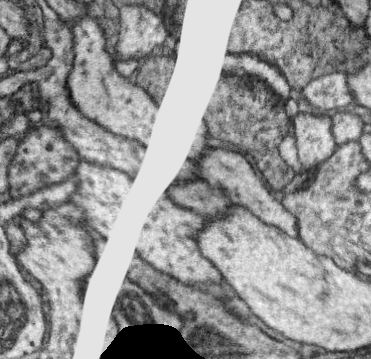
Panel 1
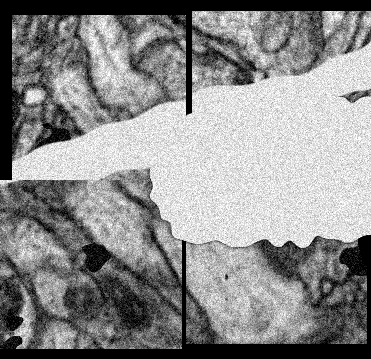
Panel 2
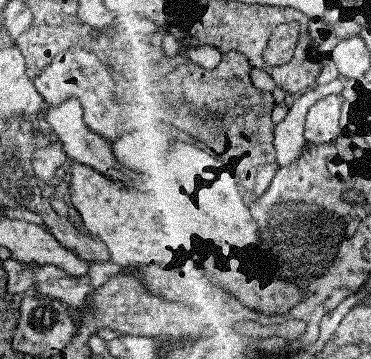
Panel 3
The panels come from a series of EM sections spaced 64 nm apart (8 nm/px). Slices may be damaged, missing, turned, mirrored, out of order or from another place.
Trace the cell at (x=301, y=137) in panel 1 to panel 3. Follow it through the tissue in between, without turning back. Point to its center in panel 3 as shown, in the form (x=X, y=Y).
(x=321, y=127)

